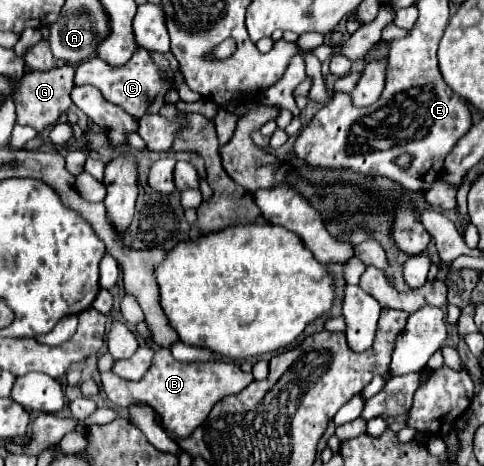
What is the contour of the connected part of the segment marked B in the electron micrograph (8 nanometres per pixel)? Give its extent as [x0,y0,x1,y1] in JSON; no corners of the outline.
[103,349,253,437]

